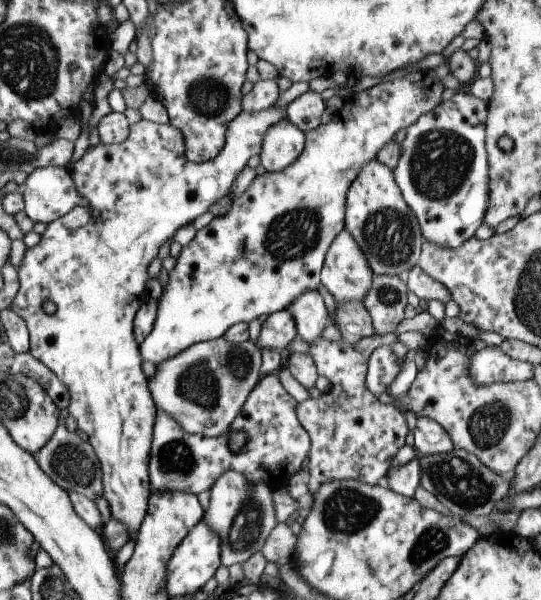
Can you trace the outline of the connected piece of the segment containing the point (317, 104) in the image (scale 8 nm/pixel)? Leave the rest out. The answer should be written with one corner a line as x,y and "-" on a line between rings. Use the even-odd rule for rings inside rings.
308,90
287,104
286,120
305,134
321,125
320,116
324,108
325,103
320,94

